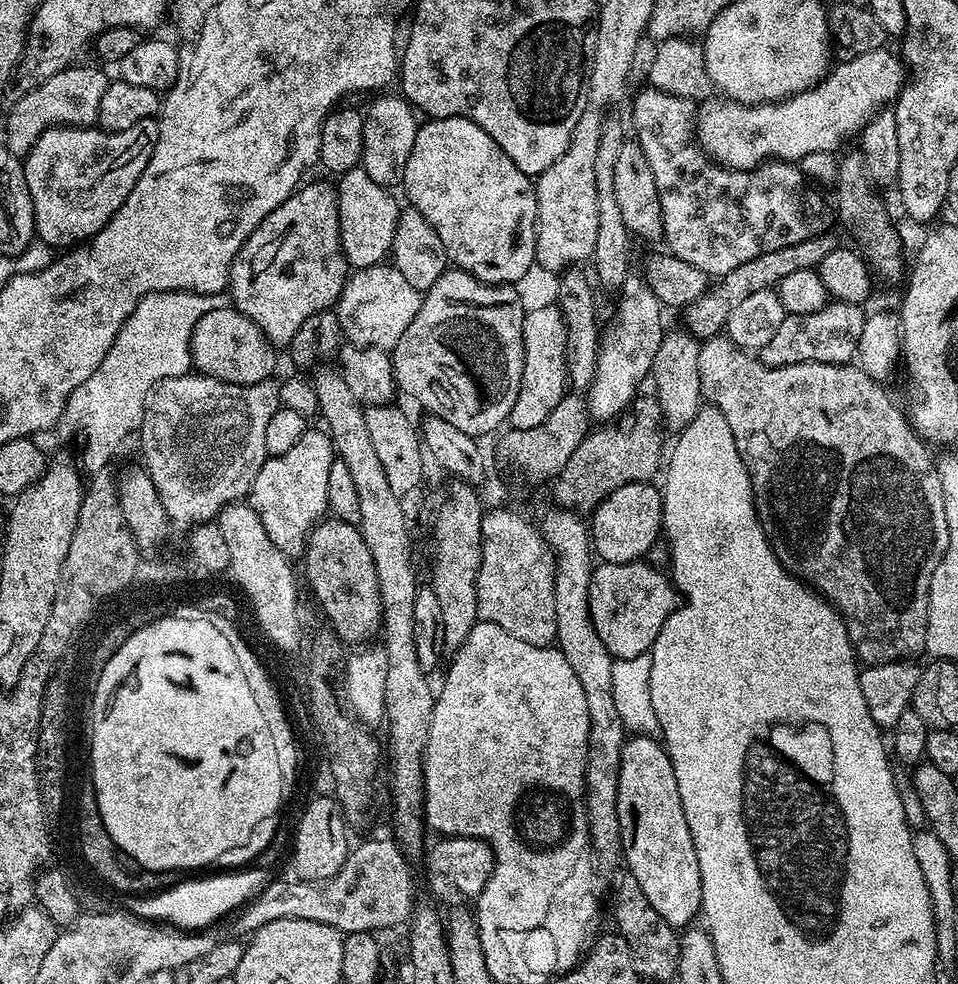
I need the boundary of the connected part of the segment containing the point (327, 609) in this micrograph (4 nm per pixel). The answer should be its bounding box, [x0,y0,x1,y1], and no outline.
[302,518,382,642]

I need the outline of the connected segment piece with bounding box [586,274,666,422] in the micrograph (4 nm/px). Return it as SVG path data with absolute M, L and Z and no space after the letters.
M629 275L624 281L622 295L624 297L616 312L616 324L603 329L596 372L586 389L588 414L596 422L615 421L636 399L641 391L640 383L649 379L658 346L662 346L666 331L664 320L660 317L660 299L656 297L654 290L650 290L643 275Z

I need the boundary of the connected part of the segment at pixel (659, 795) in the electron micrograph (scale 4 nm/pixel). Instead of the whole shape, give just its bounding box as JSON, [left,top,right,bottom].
[618,734,702,930]

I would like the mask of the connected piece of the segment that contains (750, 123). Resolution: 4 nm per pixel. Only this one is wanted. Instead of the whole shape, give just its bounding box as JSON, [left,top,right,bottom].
[696,47,906,172]

